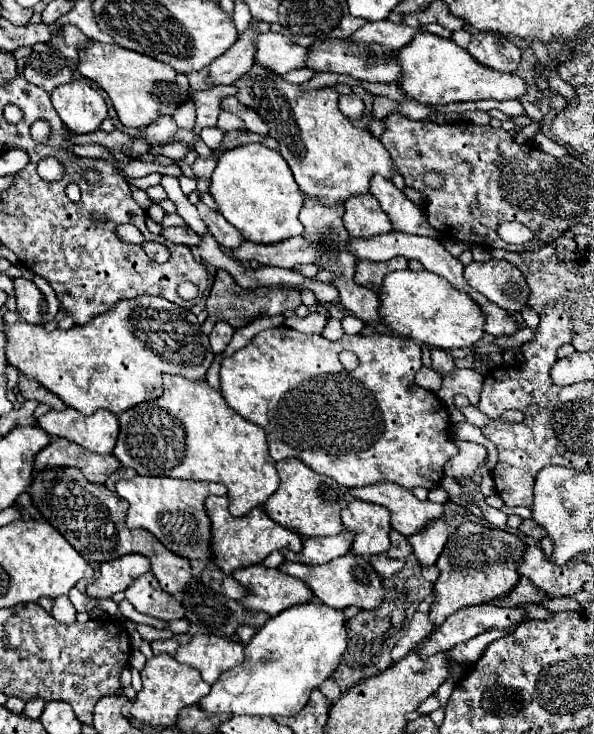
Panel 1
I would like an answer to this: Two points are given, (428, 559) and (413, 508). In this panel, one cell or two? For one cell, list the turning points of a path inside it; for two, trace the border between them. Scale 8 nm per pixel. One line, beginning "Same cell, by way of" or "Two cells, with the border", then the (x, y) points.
Two cells, with the border (407, 537), (412, 536), (412, 534), (415, 534), (416, 532), (422, 530), (422, 528), (424, 528), (424, 526), (428, 522), (443, 518)

